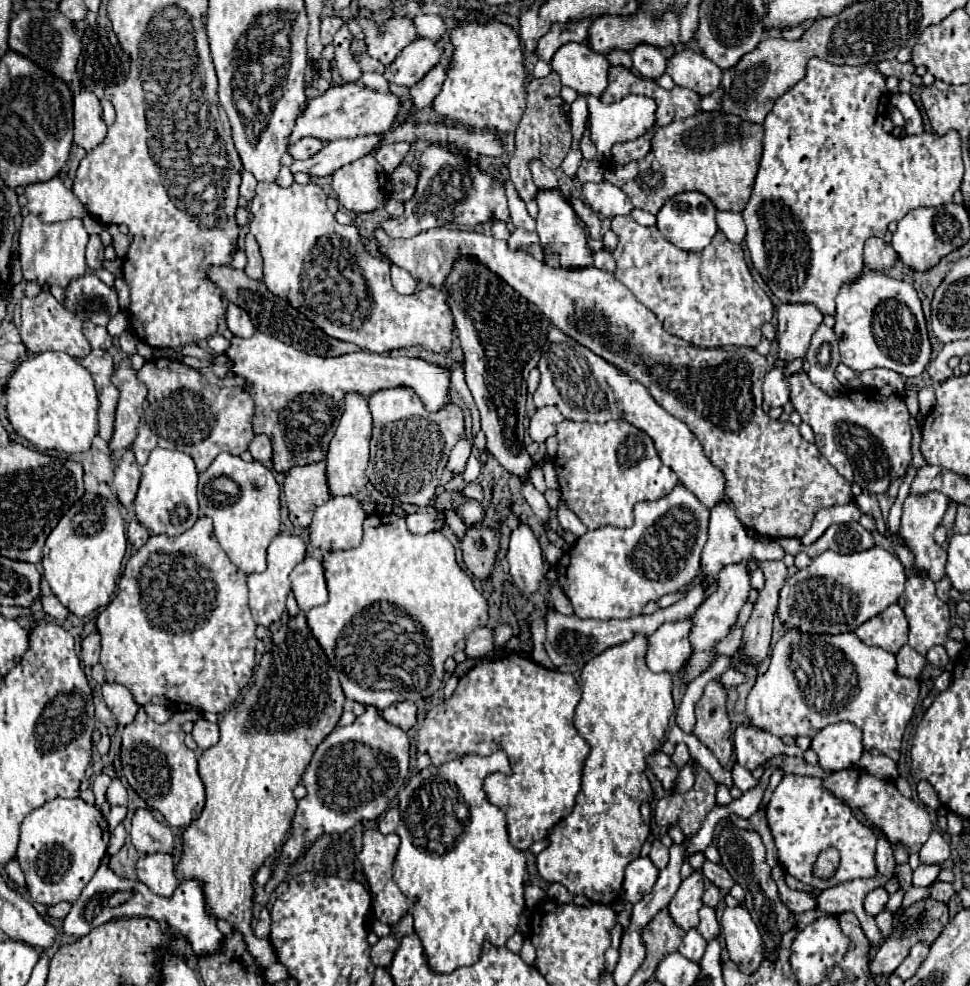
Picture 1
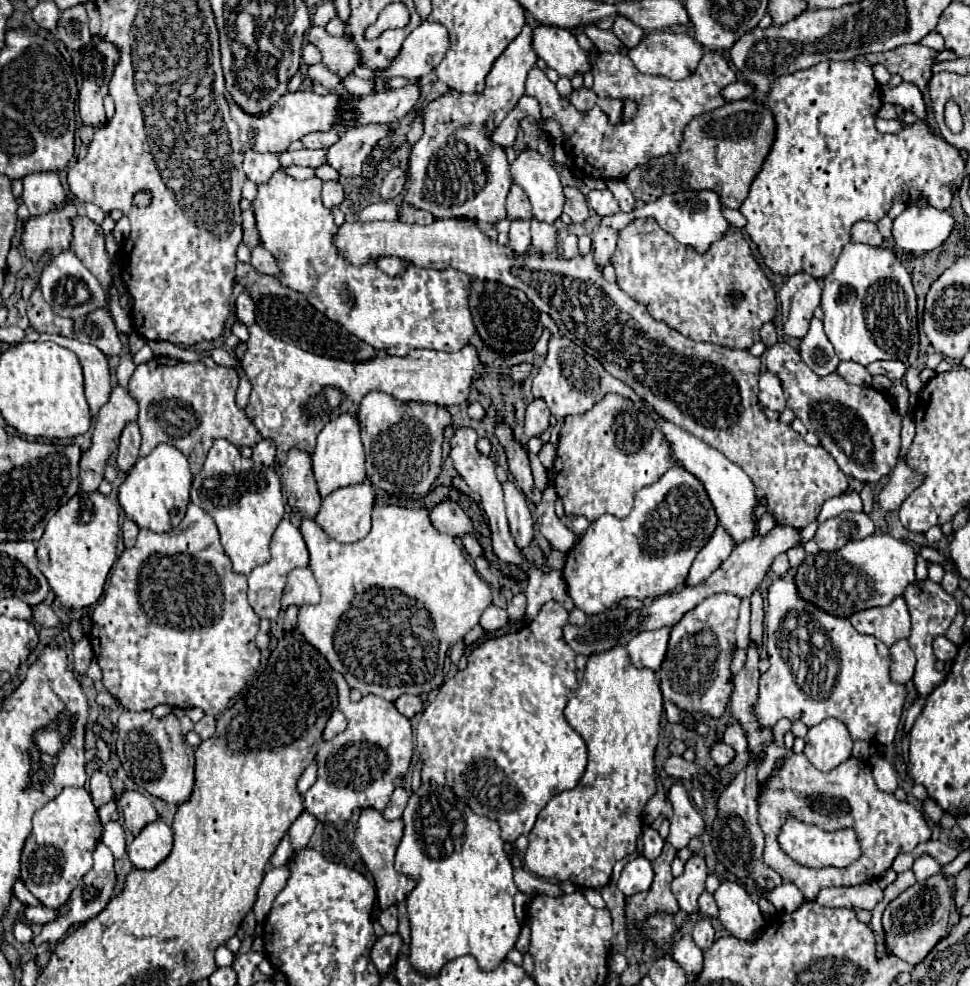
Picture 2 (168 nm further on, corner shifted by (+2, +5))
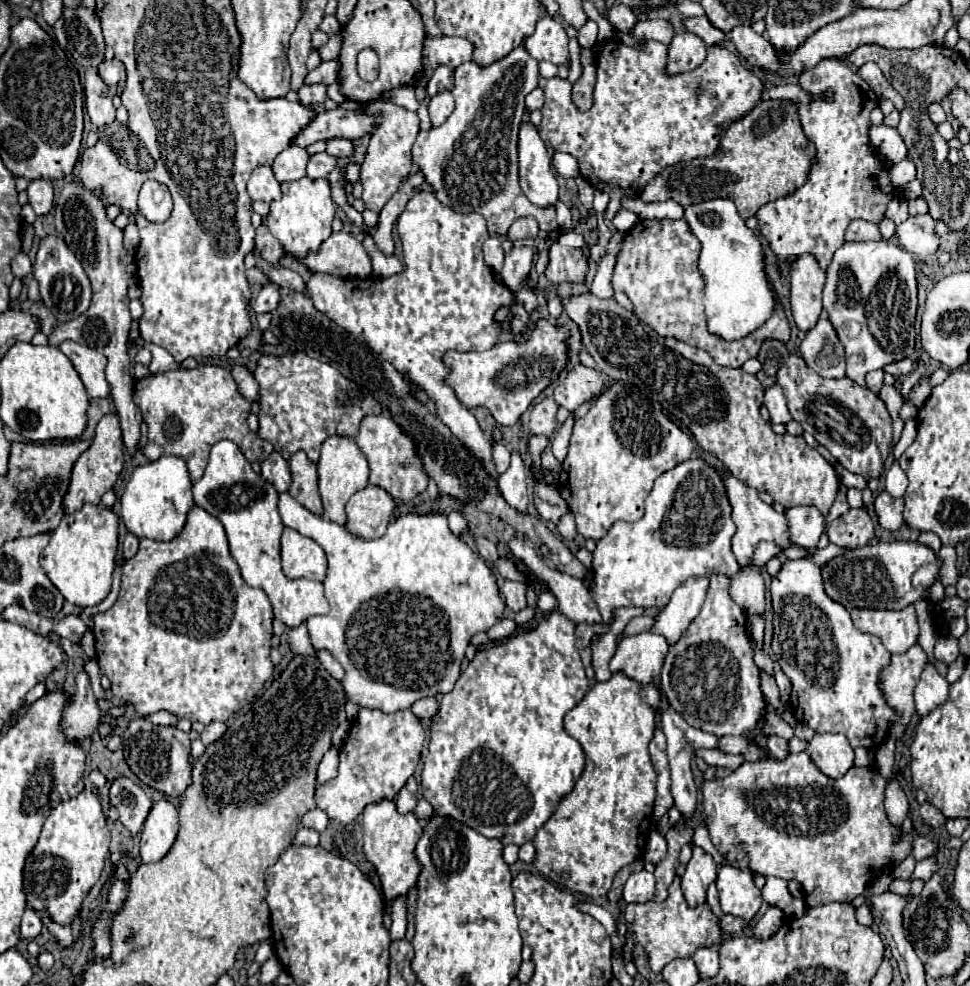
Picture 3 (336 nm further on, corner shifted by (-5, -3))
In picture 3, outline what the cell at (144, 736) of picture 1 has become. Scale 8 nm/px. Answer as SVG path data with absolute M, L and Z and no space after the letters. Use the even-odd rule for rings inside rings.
M137 718L129 722L129 728L123 734L125 760L129 768L137 774L137 778L167 794L179 796L191 784L191 760L189 760L189 734L181 732L175 726L155 726L149 720Z

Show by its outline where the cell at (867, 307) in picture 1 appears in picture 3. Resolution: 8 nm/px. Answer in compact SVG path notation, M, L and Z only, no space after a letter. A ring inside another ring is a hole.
M889 240L869 242L845 242L831 258L827 266L827 282L823 288L823 308L829 312L839 340L845 346L847 378L855 384L865 386L865 374L903 356L911 356L915 346L915 310L917 310L917 284L915 284L915 262L913 256L901 246Z

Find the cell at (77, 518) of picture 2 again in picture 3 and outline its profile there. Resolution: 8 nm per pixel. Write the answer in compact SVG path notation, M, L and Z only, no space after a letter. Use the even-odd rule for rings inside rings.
M85 504L79 512L65 516L51 532L49 544L43 548L39 564L63 598L75 606L87 608L101 604L111 592L111 574L117 554L119 518L103 504Z

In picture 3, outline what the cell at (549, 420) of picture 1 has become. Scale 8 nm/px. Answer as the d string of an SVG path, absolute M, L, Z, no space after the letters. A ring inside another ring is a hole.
M543 398L535 408L531 410L531 420L529 420L529 432L537 436L551 436L557 420L555 420L557 404L553 398Z

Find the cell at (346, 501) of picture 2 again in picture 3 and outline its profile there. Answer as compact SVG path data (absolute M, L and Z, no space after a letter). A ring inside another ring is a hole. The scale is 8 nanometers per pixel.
M369 484L351 496L345 510L349 516L347 530L365 540L375 540L385 534L395 502L387 490Z

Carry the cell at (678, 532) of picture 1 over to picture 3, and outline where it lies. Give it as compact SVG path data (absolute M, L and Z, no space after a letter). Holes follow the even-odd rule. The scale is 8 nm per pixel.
M693 456L683 464L667 470L655 480L653 490L647 496L647 512L637 522L615 522L605 538L597 540L593 552L593 574L595 584L591 594L599 606L603 620L611 620L611 612L621 606L637 608L663 608L675 588L679 588L691 576L711 576L727 574L733 576L739 572L739 564L731 550L731 538L735 534L735 522L731 518L731 504L727 490L719 472L701 456Z

